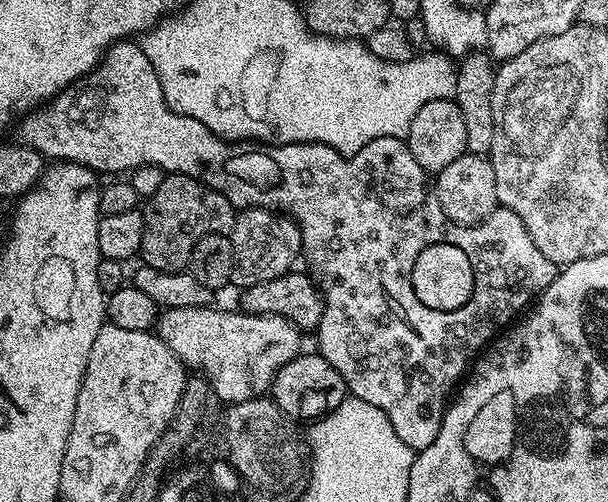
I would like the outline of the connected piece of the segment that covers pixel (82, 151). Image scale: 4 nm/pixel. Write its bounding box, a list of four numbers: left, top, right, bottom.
[18,41,557,453]

